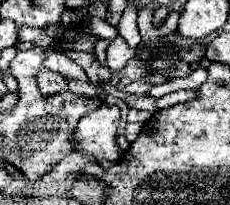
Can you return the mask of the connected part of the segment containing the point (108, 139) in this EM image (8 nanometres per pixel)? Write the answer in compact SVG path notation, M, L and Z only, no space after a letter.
M103 102L99 108L79 120L75 126L77 148L91 156L91 160L111 160L119 156L115 132L121 118L119 106Z

